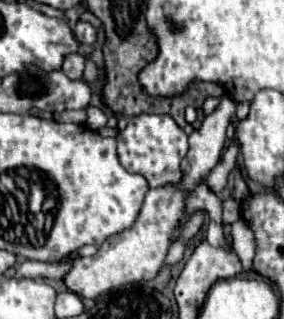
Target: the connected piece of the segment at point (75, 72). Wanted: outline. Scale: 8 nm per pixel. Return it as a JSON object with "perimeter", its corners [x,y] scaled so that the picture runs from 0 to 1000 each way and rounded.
{"perimeter":[[[282,169],[232,176],[218,201],[218,226],[254,251],[289,251],[296,245],[296,182]]]}

